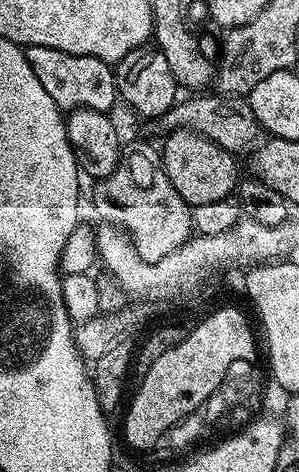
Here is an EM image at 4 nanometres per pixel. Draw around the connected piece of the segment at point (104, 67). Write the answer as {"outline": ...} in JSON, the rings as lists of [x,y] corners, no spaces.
{"outline":[[[42,46],[24,47],[27,64],[31,64],[31,72],[39,76],[39,84],[55,100],[62,111],[98,110],[104,114],[112,111],[113,105],[118,105],[117,76],[114,67],[95,56],[75,56],[71,52],[59,52],[55,48]]]}

